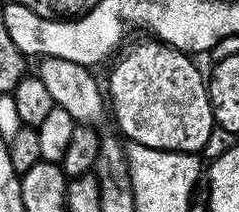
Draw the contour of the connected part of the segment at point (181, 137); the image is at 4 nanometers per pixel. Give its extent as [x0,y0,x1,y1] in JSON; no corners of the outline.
[107,40,215,154]

